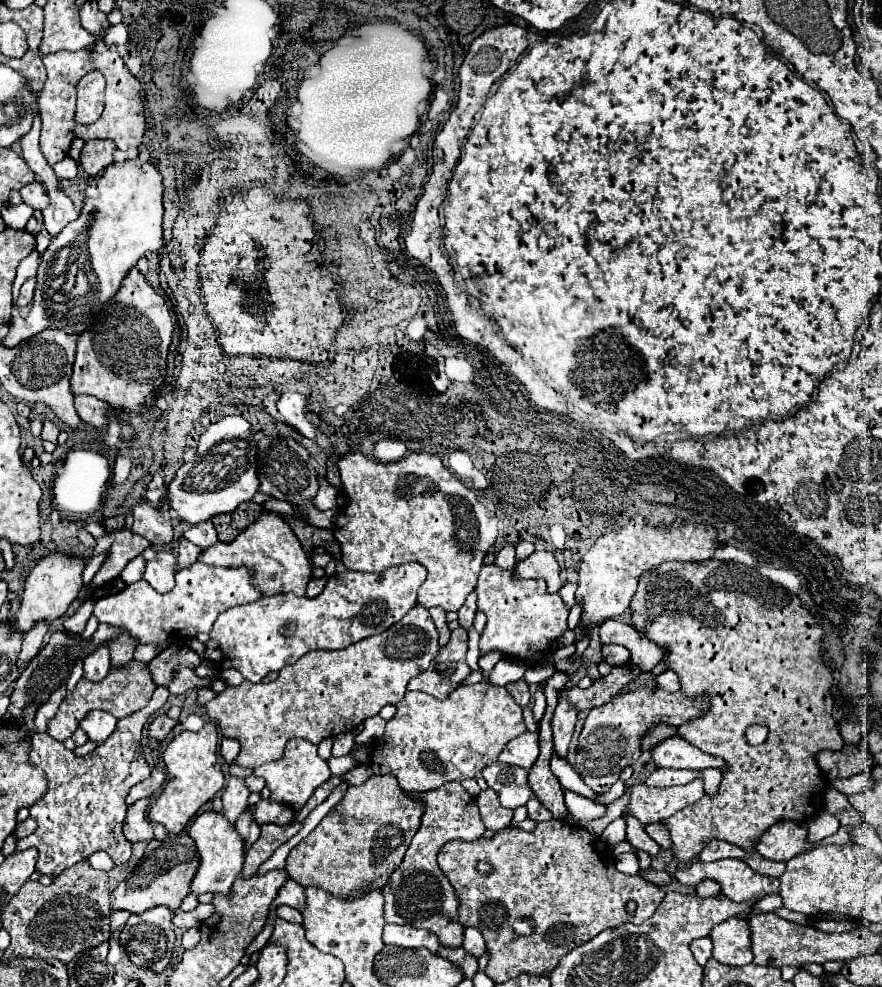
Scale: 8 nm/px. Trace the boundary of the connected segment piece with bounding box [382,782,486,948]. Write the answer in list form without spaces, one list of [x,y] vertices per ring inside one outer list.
[[[446,782],[440,788],[428,792],[406,792],[408,798],[424,804],[422,824],[412,838],[406,856],[398,870],[390,876],[390,882],[382,888],[384,894],[384,918],[392,924],[410,924],[414,928],[426,928],[436,932],[442,946],[462,946],[464,926],[458,922],[458,900],[446,874],[436,864],[440,848],[454,838],[478,840],[486,832],[480,820],[476,800],[460,786],[460,782]]]

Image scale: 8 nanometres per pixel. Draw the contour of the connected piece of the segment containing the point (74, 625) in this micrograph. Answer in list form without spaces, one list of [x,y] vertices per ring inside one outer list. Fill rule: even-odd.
[[[84,600],[82,606],[80,606],[70,618],[66,618],[66,622],[64,622],[64,632],[70,632],[70,634],[74,634],[74,636],[80,636],[80,634],[84,632],[84,628],[86,628],[88,618],[92,616],[92,606],[94,606],[92,600]]]

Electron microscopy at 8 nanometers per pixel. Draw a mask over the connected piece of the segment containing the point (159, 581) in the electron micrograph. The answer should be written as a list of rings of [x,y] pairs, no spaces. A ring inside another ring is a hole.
[[[158,552],[154,560],[146,562],[144,580],[156,592],[170,592],[174,588],[174,574],[176,574],[176,558],[170,552]]]

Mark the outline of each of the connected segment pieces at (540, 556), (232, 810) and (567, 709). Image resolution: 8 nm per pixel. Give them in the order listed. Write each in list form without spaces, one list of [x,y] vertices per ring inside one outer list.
[[[534,552],[524,562],[518,564],[518,578],[544,578],[548,584],[548,592],[556,592],[564,582],[560,580],[560,566],[552,552]]]
[[[230,778],[228,786],[224,788],[222,792],[222,802],[224,802],[224,810],[222,814],[234,824],[236,818],[246,810],[248,806],[248,796],[250,796],[250,790],[248,786],[244,784],[242,778]]]
[[[562,696],[560,704],[554,712],[554,718],[552,718],[554,750],[560,754],[560,758],[566,758],[568,744],[570,744],[570,738],[572,738],[574,726],[576,726],[576,714],[578,714],[578,710],[570,704],[570,700],[566,696]]]

